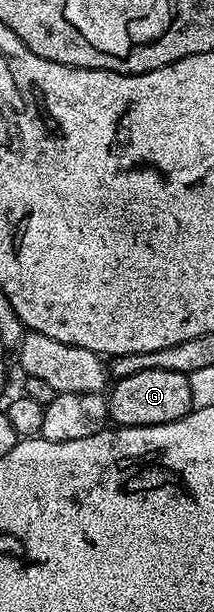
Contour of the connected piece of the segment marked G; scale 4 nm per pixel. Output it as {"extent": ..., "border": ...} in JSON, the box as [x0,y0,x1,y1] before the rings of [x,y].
{"extent":[107,369,192,430],"border":[[[151,369],[121,377],[109,392],[107,411],[116,425],[137,430],[141,426],[168,424],[192,411],[188,375],[173,370]]]}

